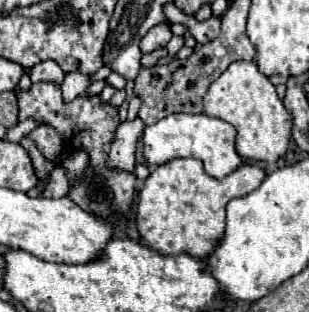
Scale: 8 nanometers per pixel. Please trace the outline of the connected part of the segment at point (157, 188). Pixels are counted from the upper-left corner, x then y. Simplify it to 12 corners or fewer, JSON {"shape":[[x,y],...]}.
{"shape":[[197,159],[151,171],[135,215],[161,255],[205,259],[227,203],[255,191],[249,161],[223,179]]}

